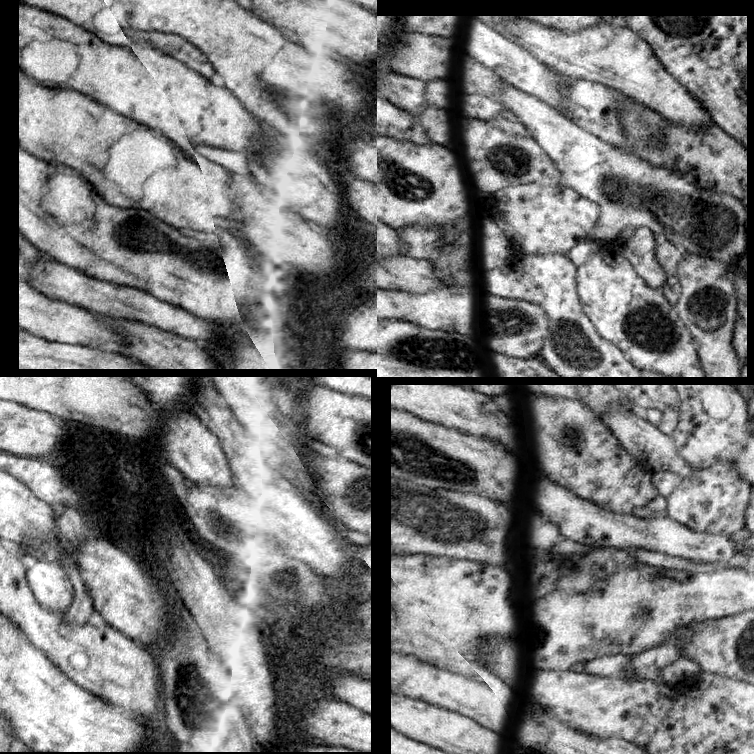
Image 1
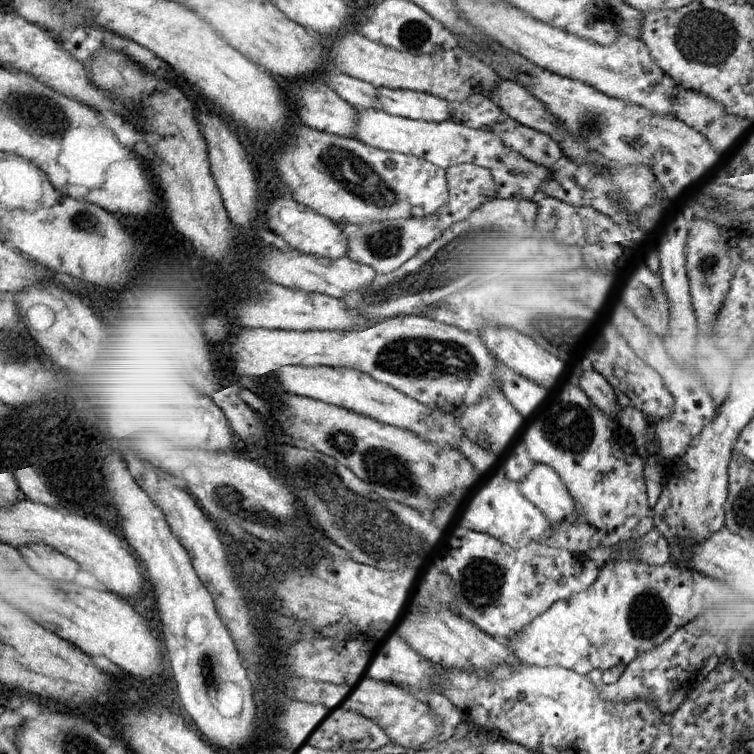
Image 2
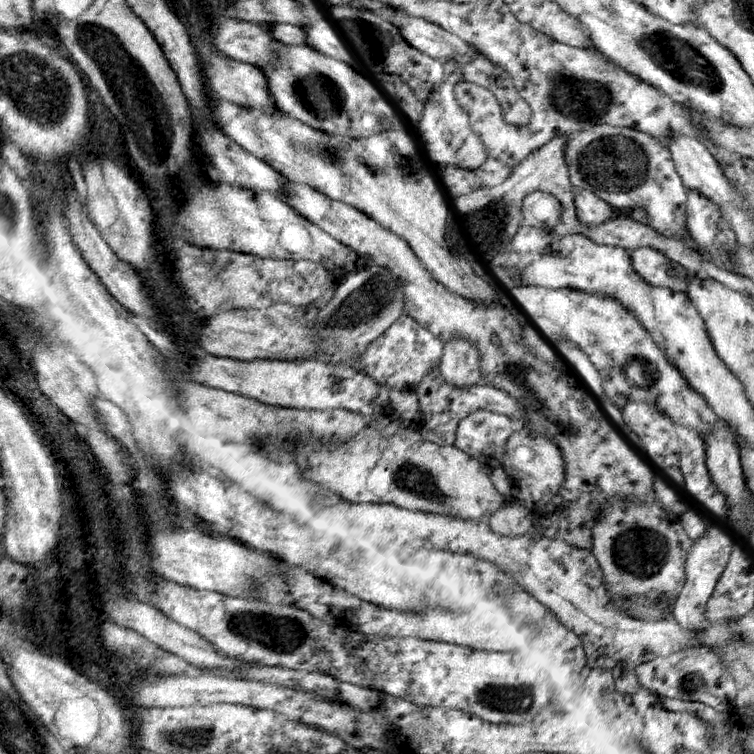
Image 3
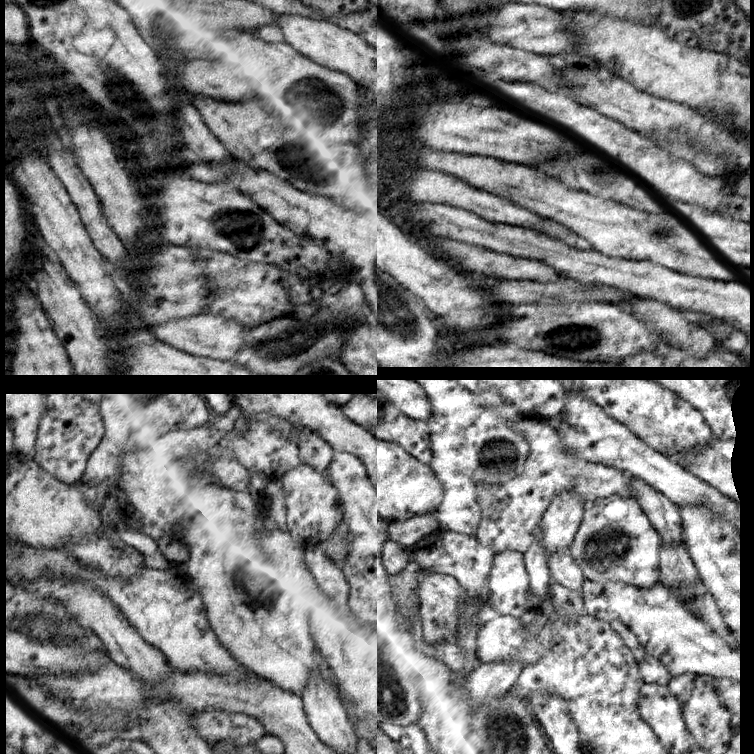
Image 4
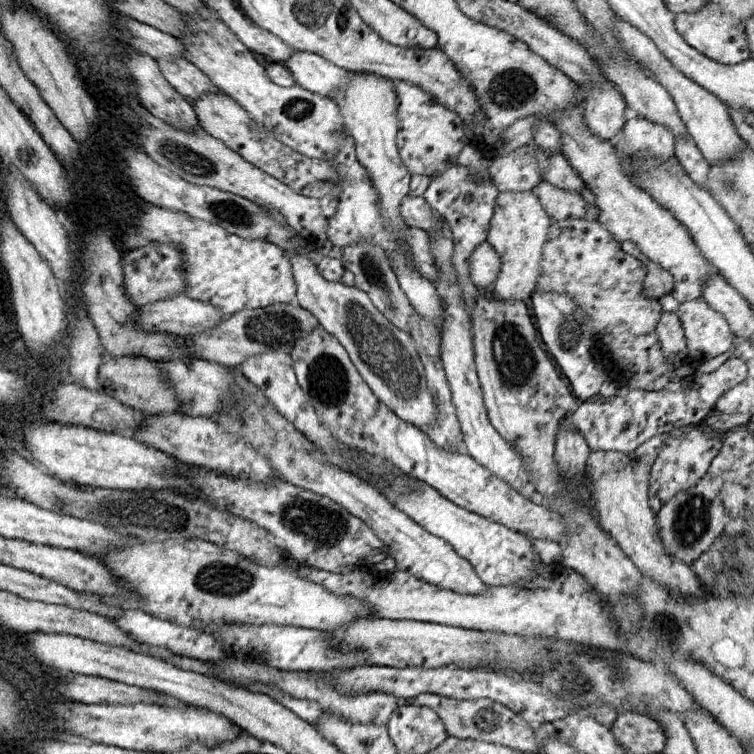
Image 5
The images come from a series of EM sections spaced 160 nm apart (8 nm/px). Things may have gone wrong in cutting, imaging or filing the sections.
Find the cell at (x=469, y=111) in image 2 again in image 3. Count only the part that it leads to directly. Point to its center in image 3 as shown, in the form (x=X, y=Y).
(x=361, y=40)

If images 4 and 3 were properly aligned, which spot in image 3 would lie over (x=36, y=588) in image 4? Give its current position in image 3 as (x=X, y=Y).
(x=416, y=550)

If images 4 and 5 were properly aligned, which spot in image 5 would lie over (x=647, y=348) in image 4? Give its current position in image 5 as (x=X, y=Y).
(x=259, y=747)

